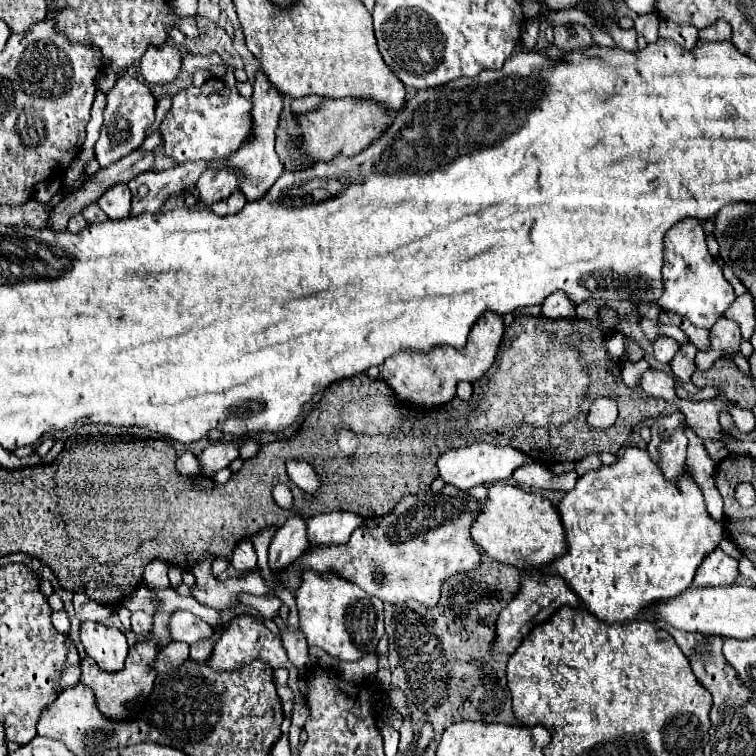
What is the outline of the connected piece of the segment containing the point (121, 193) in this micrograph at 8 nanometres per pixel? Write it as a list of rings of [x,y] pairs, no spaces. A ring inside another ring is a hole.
[[[114,184],[108,188],[100,200],[98,206],[108,214],[110,220],[120,220],[130,214],[130,188],[128,184]]]

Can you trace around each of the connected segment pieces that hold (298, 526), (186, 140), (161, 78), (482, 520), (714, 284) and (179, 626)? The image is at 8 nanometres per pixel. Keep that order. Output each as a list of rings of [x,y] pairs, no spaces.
[[[294,512],[292,518],[286,520],[282,528],[276,530],[270,548],[268,548],[268,564],[272,570],[280,570],[292,564],[306,548],[306,518],[302,512]]]
[[[218,78],[206,80],[200,88],[190,86],[190,88],[180,90],[178,94],[172,96],[172,108],[168,110],[166,118],[160,124],[160,134],[162,134],[166,156],[172,158],[176,164],[194,162],[194,160],[224,160],[224,158],[228,158],[232,152],[236,152],[240,148],[242,140],[248,138],[248,132],[250,132],[250,108],[252,108],[250,100],[244,98],[244,102],[242,102],[238,90],[226,86]]]
[[[164,44],[152,46],[140,60],[140,76],[146,84],[170,84],[176,80],[182,66],[182,54],[178,46]]]
[[[494,484],[488,488],[486,502],[474,518],[470,534],[474,544],[490,558],[512,564],[518,570],[540,568],[540,564],[552,562],[566,550],[564,528],[550,500],[510,484]]]
[[[684,218],[672,228],[672,236],[664,236],[664,268],[662,268],[662,296],[656,302],[662,310],[688,318],[698,328],[712,328],[712,324],[734,302],[734,290],[722,276],[722,270],[712,260],[704,230],[698,220]]]
[[[174,612],[170,618],[170,632],[176,642],[186,642],[186,644],[206,640],[214,634],[214,630],[206,622],[198,620],[190,612]]]

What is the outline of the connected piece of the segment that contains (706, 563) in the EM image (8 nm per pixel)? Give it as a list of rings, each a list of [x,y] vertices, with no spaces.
[[[720,548],[712,550],[696,570],[694,584],[704,586],[730,586],[738,576],[738,560],[726,556]]]

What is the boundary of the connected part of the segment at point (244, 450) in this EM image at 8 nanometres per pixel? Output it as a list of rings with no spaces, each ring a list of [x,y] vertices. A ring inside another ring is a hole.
[[[252,438],[246,440],[240,448],[240,454],[238,458],[247,460],[248,458],[255,456],[260,449],[260,446],[261,445],[258,440]]]

